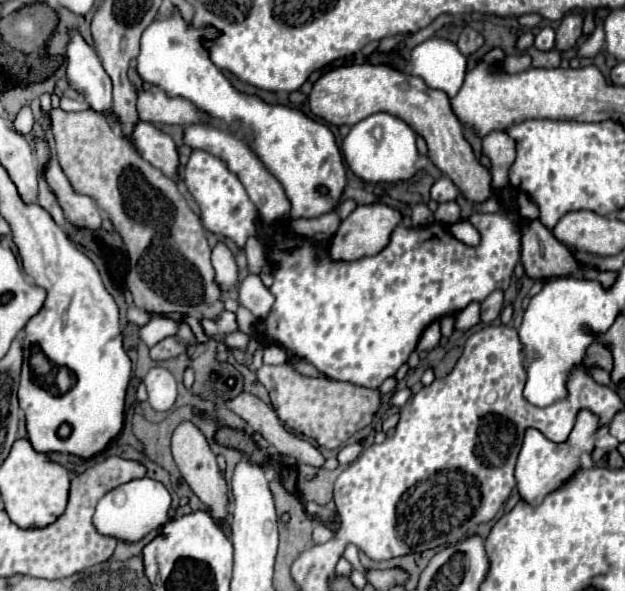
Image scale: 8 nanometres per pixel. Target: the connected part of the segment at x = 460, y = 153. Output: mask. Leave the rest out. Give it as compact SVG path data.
M340 66L330 70L314 84L308 96L308 104L314 116L334 126L354 126L370 114L388 112L412 126L416 134L424 136L424 140L428 142L428 158L432 154L432 164L440 168L466 198L470 198L472 202L484 202L492 196L490 172L474 158L470 144L464 140L462 124L454 116L448 96L442 94L442 90L428 88L426 82L422 82L422 78L398 72L390 66Z

